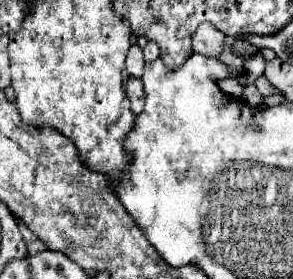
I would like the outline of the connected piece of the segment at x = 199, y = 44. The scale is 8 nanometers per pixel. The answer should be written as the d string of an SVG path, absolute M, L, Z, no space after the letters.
M203 22L193 36L193 52L199 52L199 54L211 56L211 58L219 58L219 54L223 50L223 40L225 40L223 32L219 32L215 26Z

